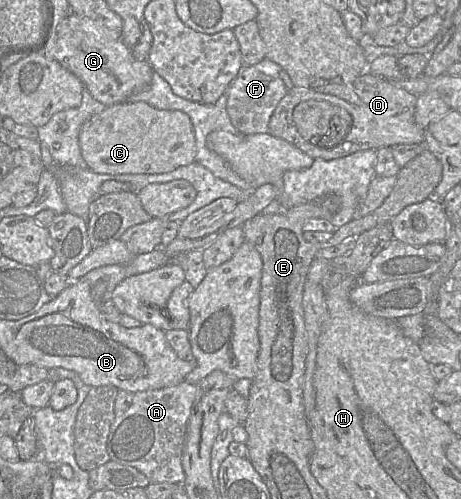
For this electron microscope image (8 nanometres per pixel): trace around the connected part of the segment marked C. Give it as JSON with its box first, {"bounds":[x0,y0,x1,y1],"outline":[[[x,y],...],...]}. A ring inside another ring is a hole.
{"bounds":[79,101,196,174],"outline":[[[144,101],[122,102],[111,106],[86,121],[79,133],[81,155],[87,167],[99,174],[159,174],[187,166],[195,161],[196,143],[192,123],[180,110],[161,110]]]}

